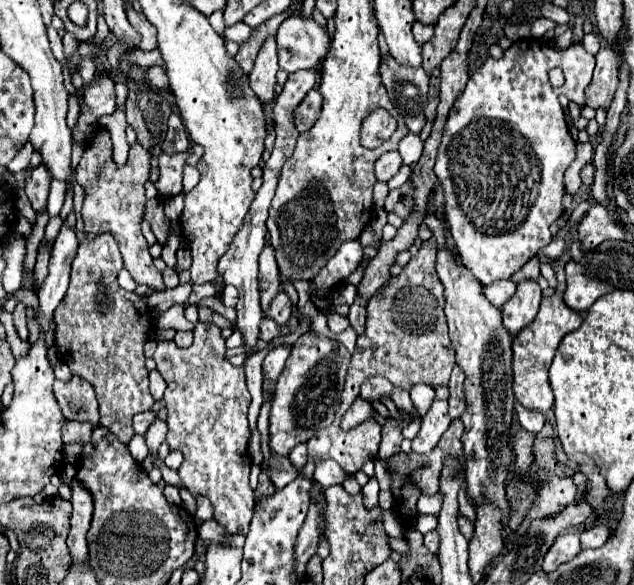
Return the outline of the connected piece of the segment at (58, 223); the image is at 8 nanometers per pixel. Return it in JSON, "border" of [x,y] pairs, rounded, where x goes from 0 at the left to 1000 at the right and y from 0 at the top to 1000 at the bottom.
{"border":[[[82,371],[79,378],[76,378],[76,385],[73,385],[73,402],[69,402],[69,409],[73,412],[85,412],[88,405],[91,405],[91,395],[95,395],[95,388],[98,388],[98,374],[95,371]]]}

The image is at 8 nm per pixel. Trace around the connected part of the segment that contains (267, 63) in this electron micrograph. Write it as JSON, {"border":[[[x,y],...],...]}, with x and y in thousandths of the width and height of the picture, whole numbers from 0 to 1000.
{"border":[[[426,63],[416,80],[410,84],[401,118],[391,128],[397,156],[410,169],[413,179],[426,179],[432,173],[432,145],[435,145],[435,121],[438,121],[438,97],[435,97],[435,70]]]}

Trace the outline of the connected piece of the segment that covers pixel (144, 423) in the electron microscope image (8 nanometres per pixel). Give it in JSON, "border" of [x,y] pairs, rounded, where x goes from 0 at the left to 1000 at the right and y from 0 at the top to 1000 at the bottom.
{"border":[[[243,703],[215,709],[215,713],[211,713],[211,737],[221,740],[221,744],[230,740],[230,733],[233,733],[233,726],[240,726],[240,720],[246,720],[246,706],[243,706]]]}

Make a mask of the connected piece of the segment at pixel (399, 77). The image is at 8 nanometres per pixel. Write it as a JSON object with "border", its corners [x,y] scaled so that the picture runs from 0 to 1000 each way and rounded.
{"border":[[[618,97],[599,111],[603,142],[612,152],[615,169],[625,169],[625,186],[637,200],[640,217],[650,227],[662,227],[672,214],[669,183],[675,162],[675,128],[666,115],[650,118],[625,108]]]}

